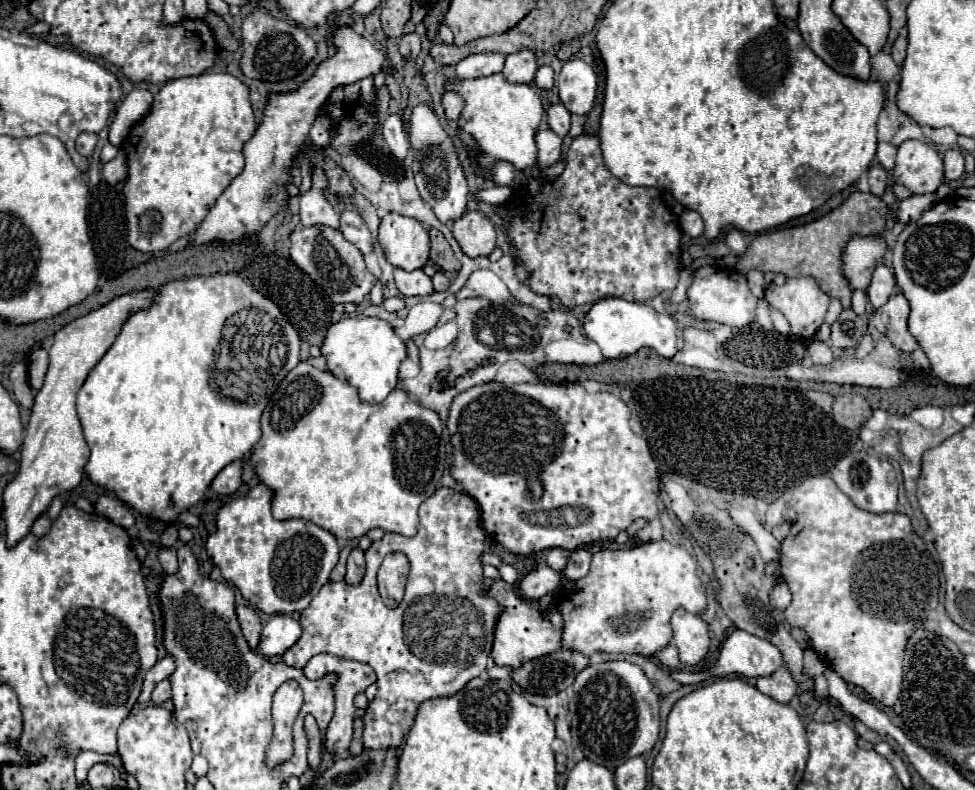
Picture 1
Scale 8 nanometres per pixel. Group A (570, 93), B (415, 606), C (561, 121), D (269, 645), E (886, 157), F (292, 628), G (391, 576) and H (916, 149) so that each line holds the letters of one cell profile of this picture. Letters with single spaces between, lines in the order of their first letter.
A
B
C
D F
E
G
H

